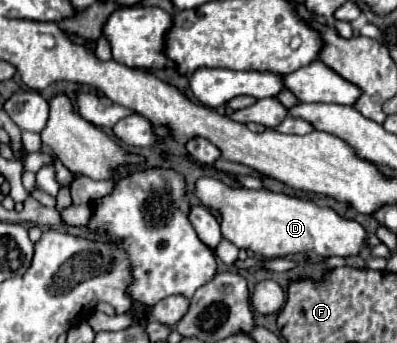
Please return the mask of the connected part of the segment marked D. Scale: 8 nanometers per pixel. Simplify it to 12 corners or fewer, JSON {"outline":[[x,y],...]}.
{"outline":[[200,177],[222,237],[262,259],[358,255],[366,229],[330,207]]}

